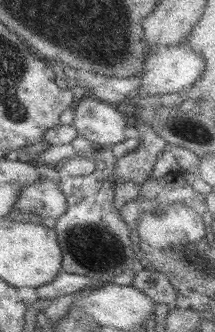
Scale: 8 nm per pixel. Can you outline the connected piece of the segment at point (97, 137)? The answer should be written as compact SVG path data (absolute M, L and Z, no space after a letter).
M91 94L83 95L73 105L71 127L92 145L108 148L124 142L124 129L130 120L118 112L112 103Z

